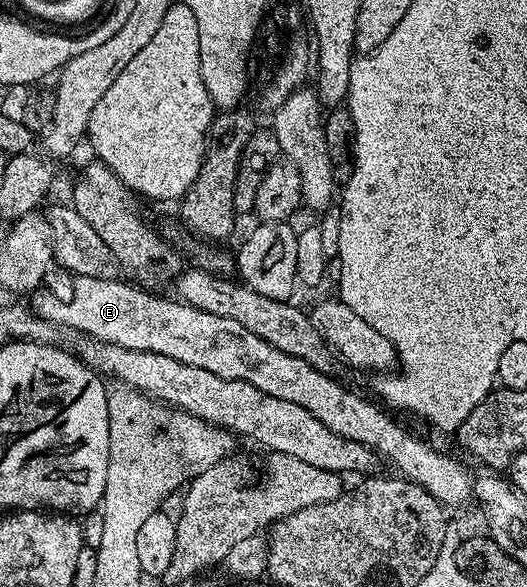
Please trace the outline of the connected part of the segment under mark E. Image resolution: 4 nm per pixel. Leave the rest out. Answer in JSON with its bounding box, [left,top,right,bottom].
[32,276,474,507]

